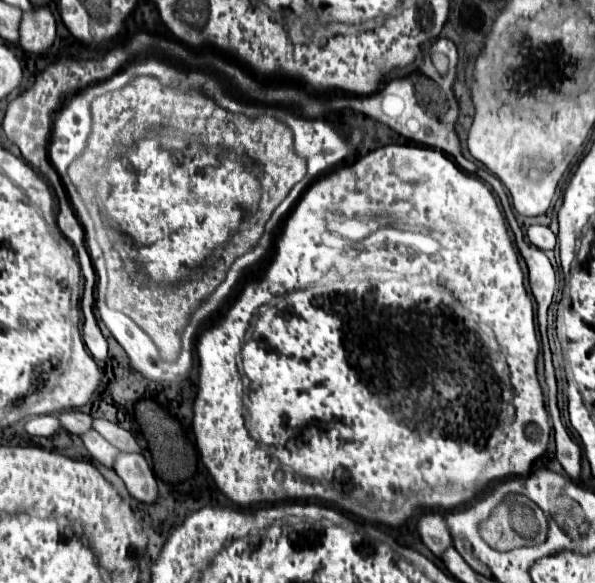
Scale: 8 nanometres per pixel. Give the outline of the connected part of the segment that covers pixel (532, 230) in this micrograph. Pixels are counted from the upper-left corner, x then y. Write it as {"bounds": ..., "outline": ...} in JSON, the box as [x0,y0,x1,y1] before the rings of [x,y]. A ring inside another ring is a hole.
{"bounds":[527,224,555,250],"outline":[[[533,224],[527,228],[527,238],[539,250],[553,250],[555,248],[555,234],[541,224]]]}

